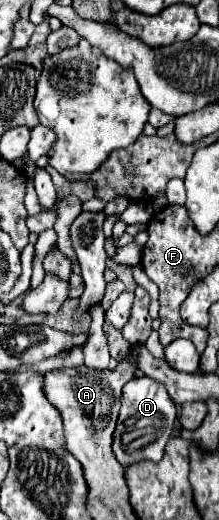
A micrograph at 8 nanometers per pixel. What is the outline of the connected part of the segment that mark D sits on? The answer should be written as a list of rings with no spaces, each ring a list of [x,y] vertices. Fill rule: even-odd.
[[[147,376],[135,378],[123,386],[121,394],[121,414],[117,420],[117,428],[113,434],[113,452],[123,468],[139,464],[143,460],[159,462],[163,458],[163,450],[167,440],[171,438],[173,424],[177,418],[177,408],[171,396],[167,394],[161,382],[155,382]]]

